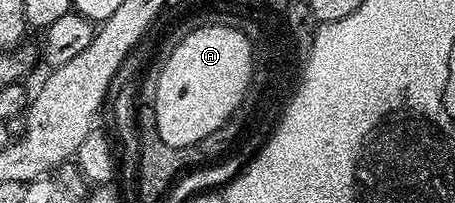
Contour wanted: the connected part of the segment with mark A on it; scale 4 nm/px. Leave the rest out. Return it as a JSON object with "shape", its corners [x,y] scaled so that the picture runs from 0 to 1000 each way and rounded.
{"shape":[[[466,128],[437,138],[411,182],[371,271],[354,340],[352,394],[336,424],[338,542],[343,567],[343,645],[354,675],[360,729],[426,729],[446,675],[459,675],[470,640],[495,616],[514,557],[536,522],[543,443],[552,424],[549,300],[554,197],[538,153],[512,133]]]}

